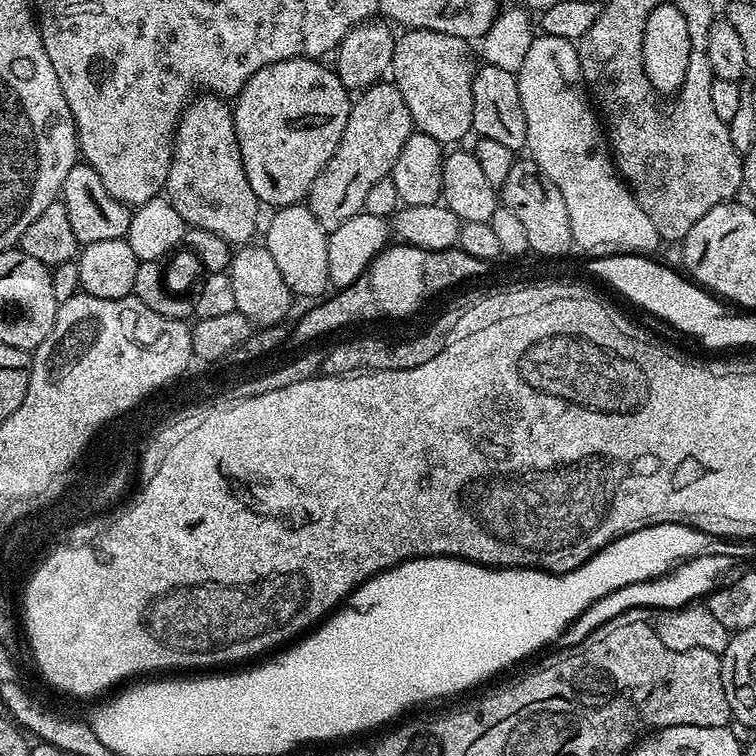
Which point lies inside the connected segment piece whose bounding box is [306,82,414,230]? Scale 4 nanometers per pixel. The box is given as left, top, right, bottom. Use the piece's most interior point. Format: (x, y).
(379, 123)

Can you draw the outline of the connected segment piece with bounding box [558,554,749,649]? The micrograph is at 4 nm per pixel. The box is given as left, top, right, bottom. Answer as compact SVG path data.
M706 554L685 560L683 564L676 565L664 576L630 586L622 586L622 590L614 590L614 594L610 594L606 598L598 598L598 602L594 602L586 610L582 610L582 614L578 614L578 618L574 618L574 622L570 622L568 629L558 637L559 647L565 649L578 646L598 626L631 613L633 610L640 610L636 608L652 608L651 610L683 608L685 604L691 604L697 598L707 597L718 588L730 586L735 580L742 578L742 574L746 574L748 569L749 565L739 556Z

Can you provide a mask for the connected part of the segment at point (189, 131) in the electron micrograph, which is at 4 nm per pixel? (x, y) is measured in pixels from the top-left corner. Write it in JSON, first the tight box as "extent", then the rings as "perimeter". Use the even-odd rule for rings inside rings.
{"extent":[164,94,262,246],"perimeter":[[[200,94],[185,108],[176,121],[176,139],[172,149],[172,161],[168,171],[168,181],[164,183],[164,192],[175,210],[184,219],[187,227],[210,230],[218,238],[226,238],[233,246],[243,246],[253,239],[256,223],[260,220],[262,205],[256,199],[250,182],[246,182],[246,170],[236,137],[236,123],[232,120],[233,109],[227,99],[215,94]]]}

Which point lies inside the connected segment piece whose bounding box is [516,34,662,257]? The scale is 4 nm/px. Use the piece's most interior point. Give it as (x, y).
(564, 135)

